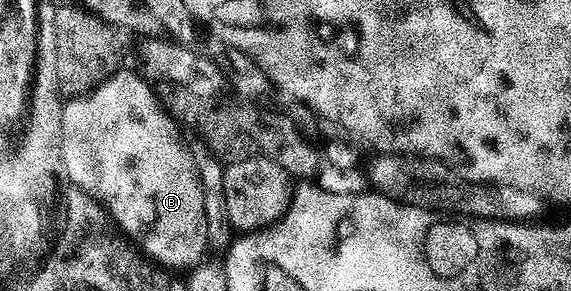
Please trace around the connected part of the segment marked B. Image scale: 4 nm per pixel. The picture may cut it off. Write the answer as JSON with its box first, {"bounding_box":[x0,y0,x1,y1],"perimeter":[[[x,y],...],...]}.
{"bounding_box":[59,69,208,272],"perimeter":[[[124,69],[117,70],[115,75],[97,85],[87,95],[69,98],[63,104],[59,129],[59,162],[62,167],[64,163],[63,174],[68,182],[88,198],[95,199],[110,219],[112,214],[113,221],[121,227],[119,230],[153,264],[173,272],[183,267],[191,269],[201,262],[208,247],[202,209],[202,185],[196,176],[189,148],[184,148],[176,136],[177,128],[157,102],[153,84],[147,78],[136,75]]]}

